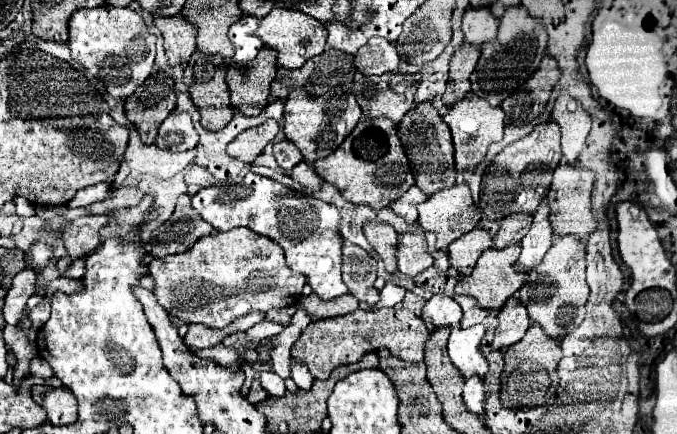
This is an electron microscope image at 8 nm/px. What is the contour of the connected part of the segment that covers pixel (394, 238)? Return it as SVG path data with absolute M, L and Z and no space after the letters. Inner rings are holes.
M364 223L364 235L374 247L374 251L382 257L386 271L394 275L398 271L398 265L396 265L398 233L386 223Z

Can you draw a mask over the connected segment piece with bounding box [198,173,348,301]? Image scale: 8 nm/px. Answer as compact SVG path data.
M246 173L238 185L206 187L198 191L198 207L202 207L202 219L218 231L230 231L232 227L248 227L258 235L266 235L274 243L282 245L286 263L292 271L304 273L308 285L320 299L336 299L348 293L340 277L342 241L338 233L340 213L334 205L314 199L306 193L292 191L268 177Z

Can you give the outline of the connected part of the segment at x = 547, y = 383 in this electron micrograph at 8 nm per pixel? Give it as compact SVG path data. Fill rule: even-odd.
M532 325L524 339L504 351L504 371L500 375L500 401L518 401L518 407L546 405L556 397L558 375L556 365L562 359L562 349L556 339L550 339L538 325Z

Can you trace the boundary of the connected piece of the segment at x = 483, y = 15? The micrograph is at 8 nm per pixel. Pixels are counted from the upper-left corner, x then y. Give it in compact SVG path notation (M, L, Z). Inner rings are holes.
M466 9L462 19L464 43L482 45L486 41L494 41L498 33L498 19L492 17L488 9Z

